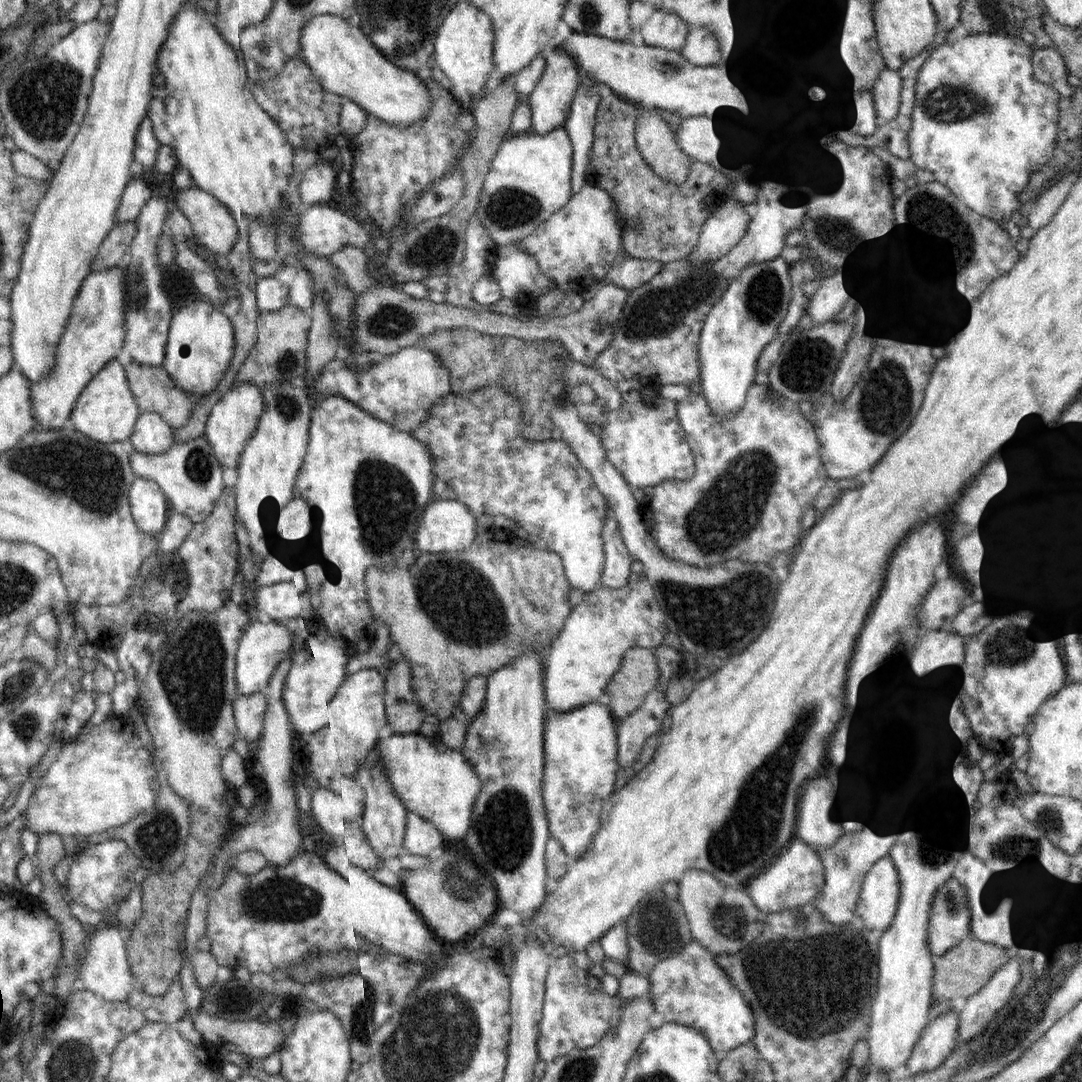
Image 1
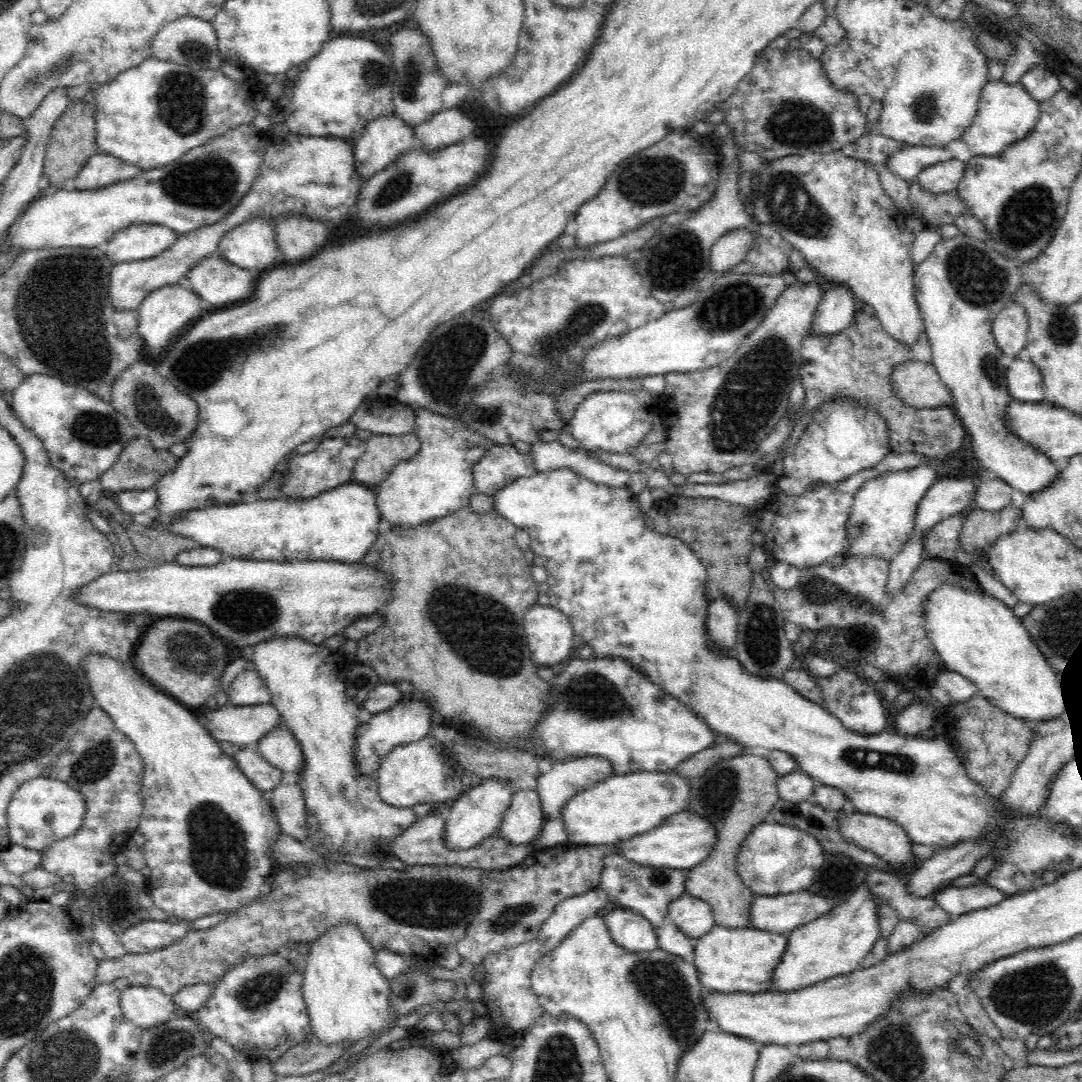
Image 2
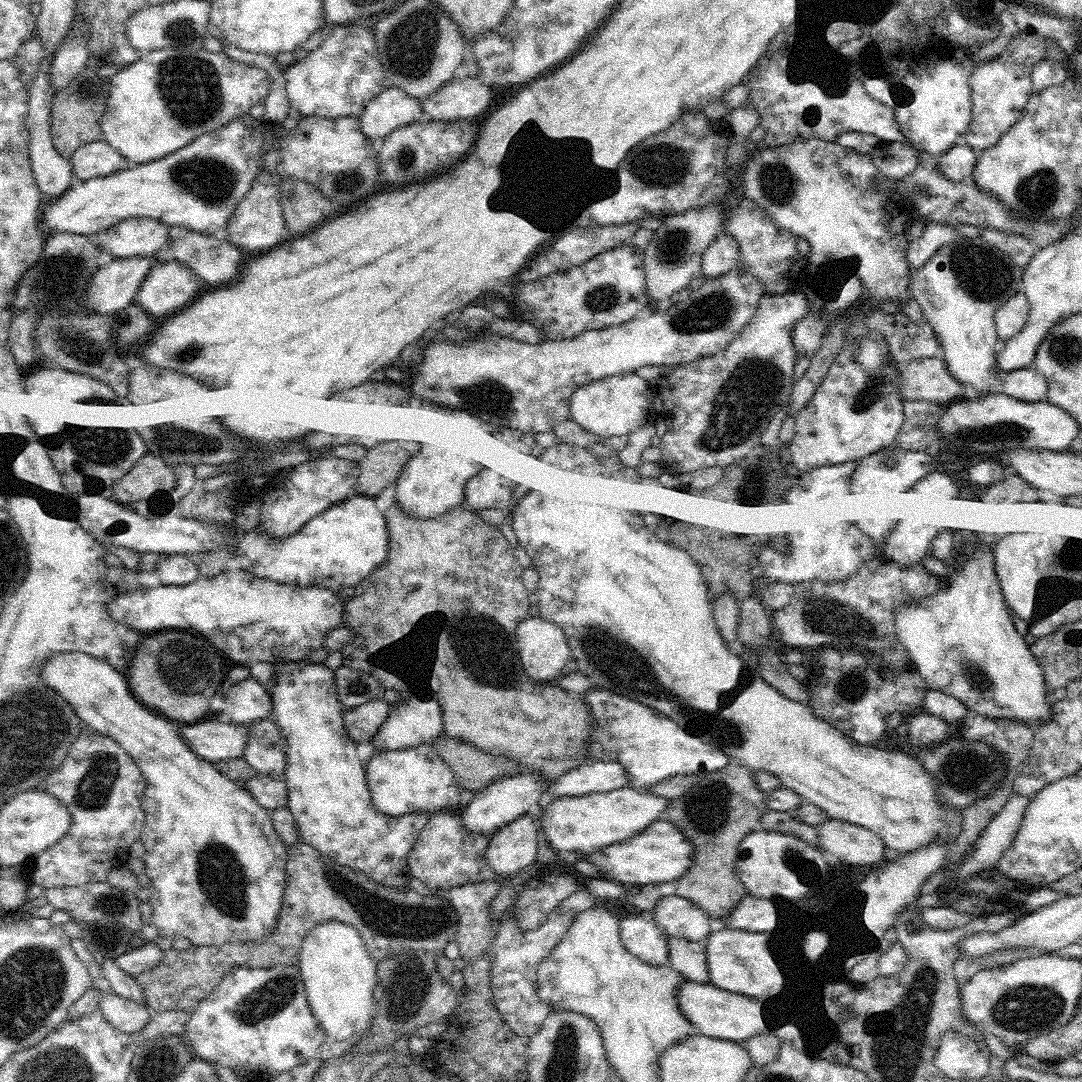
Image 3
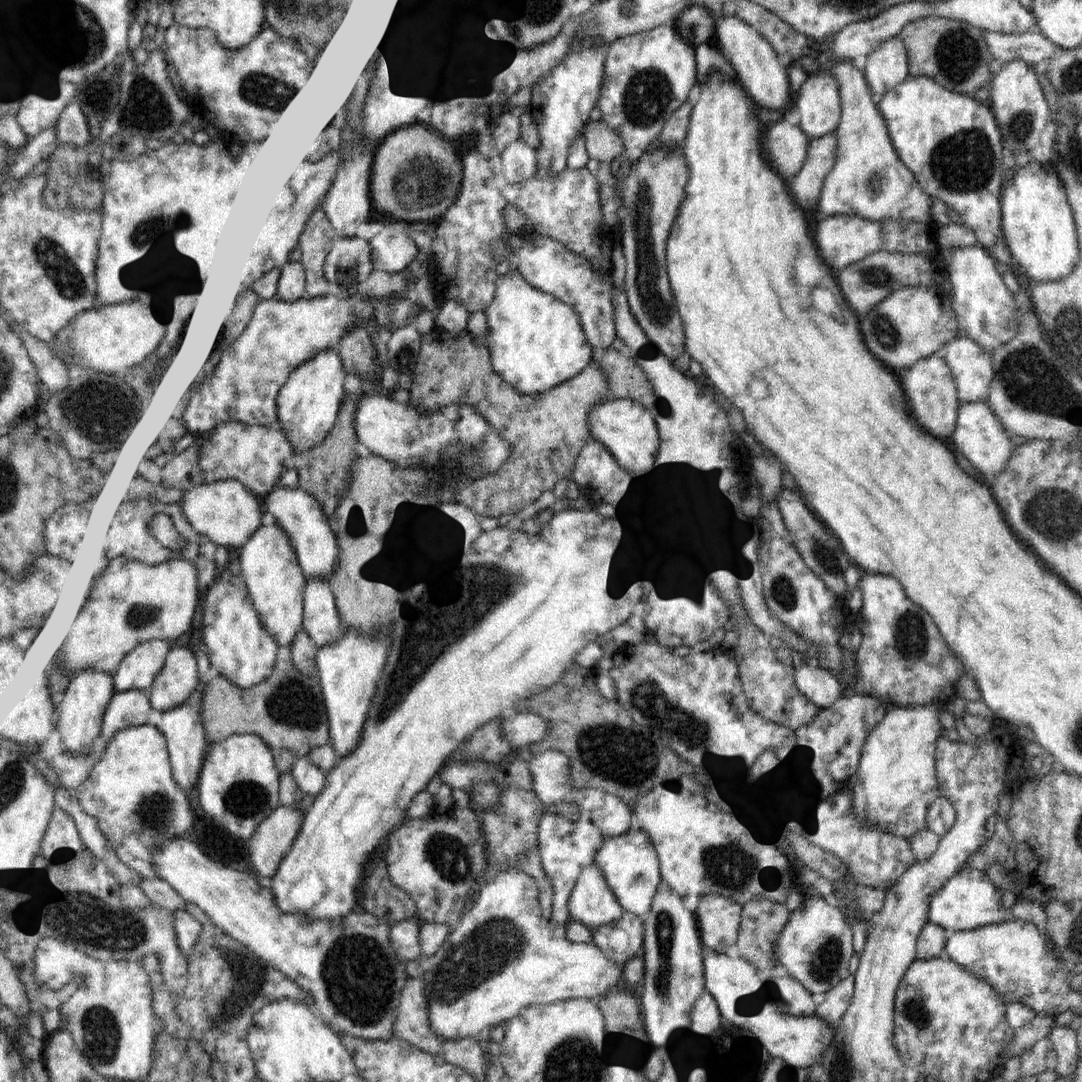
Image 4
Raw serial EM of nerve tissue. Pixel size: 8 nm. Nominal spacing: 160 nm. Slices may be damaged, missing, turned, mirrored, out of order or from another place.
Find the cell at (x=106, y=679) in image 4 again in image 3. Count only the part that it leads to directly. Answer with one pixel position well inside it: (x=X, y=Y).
(x=736, y=1018)

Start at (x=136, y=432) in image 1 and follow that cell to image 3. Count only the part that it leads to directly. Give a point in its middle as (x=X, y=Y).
(x=676, y=918)

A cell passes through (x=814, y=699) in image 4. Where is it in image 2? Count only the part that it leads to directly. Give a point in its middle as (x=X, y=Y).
(x=733, y=247)

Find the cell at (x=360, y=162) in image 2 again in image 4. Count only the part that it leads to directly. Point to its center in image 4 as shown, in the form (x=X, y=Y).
(x=969, y=366)

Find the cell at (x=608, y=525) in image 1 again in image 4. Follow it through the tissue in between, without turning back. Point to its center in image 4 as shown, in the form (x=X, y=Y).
(x=597, y=474)

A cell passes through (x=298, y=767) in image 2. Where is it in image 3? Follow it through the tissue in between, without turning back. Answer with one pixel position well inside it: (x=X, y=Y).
(x=265, y=752)

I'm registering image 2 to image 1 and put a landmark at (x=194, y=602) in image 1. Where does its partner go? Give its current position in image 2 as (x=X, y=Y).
(x=522, y=892)

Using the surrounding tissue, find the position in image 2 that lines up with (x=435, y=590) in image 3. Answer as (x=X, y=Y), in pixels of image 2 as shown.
(x=437, y=578)

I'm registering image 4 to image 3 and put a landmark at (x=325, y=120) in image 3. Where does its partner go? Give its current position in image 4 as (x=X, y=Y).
(x=941, y=297)

